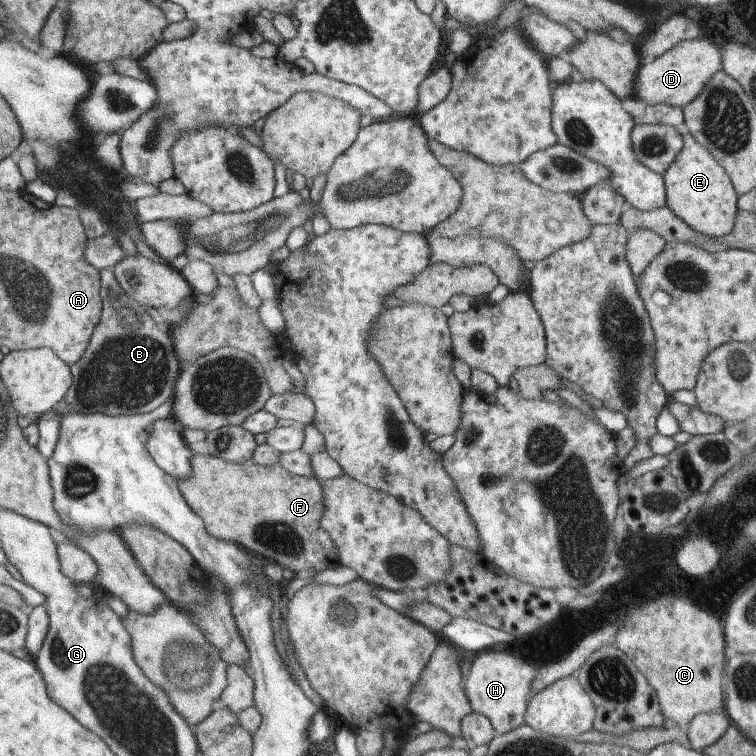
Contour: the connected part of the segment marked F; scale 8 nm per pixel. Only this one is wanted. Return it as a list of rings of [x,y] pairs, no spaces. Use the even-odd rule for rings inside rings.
[[[211,452],[206,455],[193,455],[192,467],[194,475],[178,483],[186,501],[203,517],[206,527],[214,537],[233,541],[251,553],[261,554],[267,560],[275,561],[284,569],[291,569],[293,572],[315,570],[317,573],[340,565],[336,544],[330,532],[322,525],[326,514],[326,494],[323,484],[316,478],[296,475],[281,464],[264,467],[253,460],[238,463],[225,460]]]

